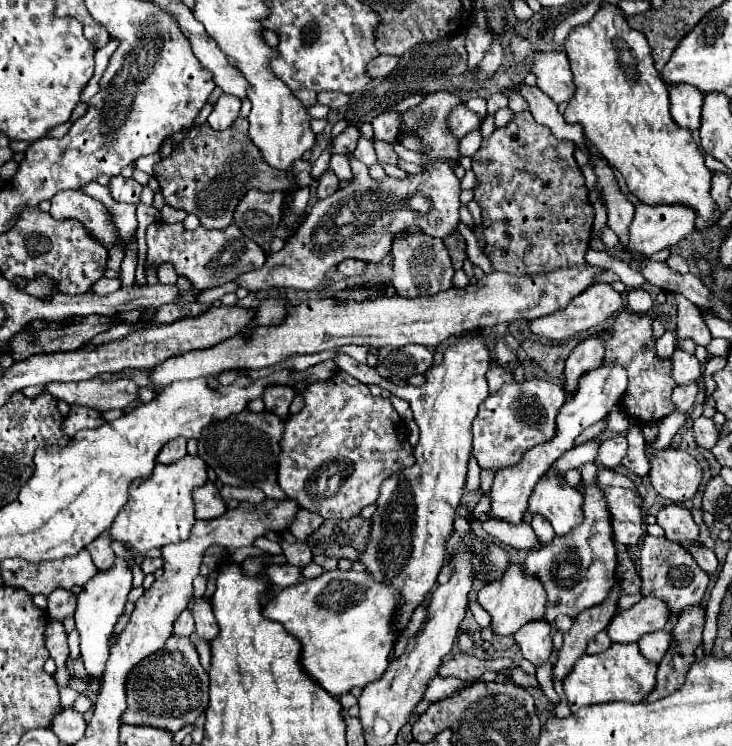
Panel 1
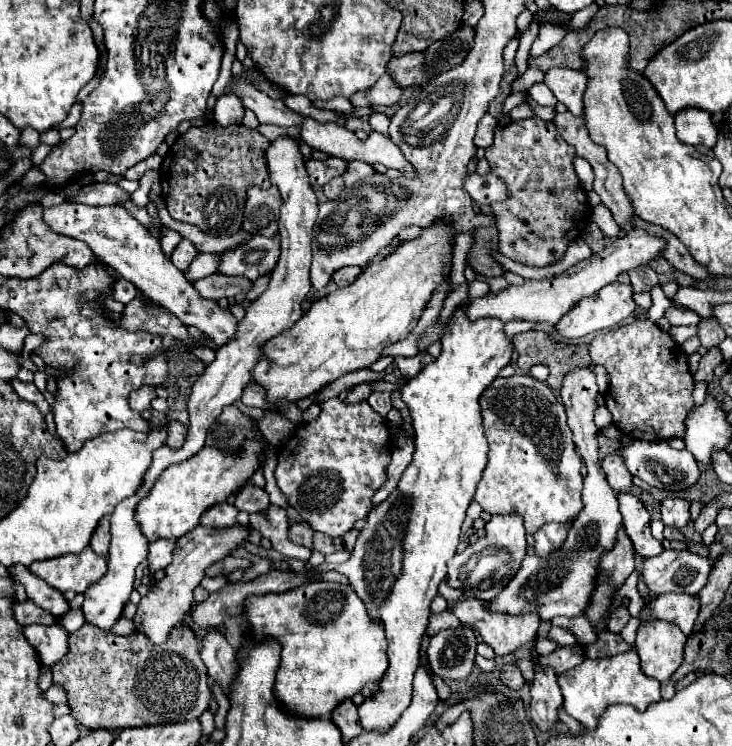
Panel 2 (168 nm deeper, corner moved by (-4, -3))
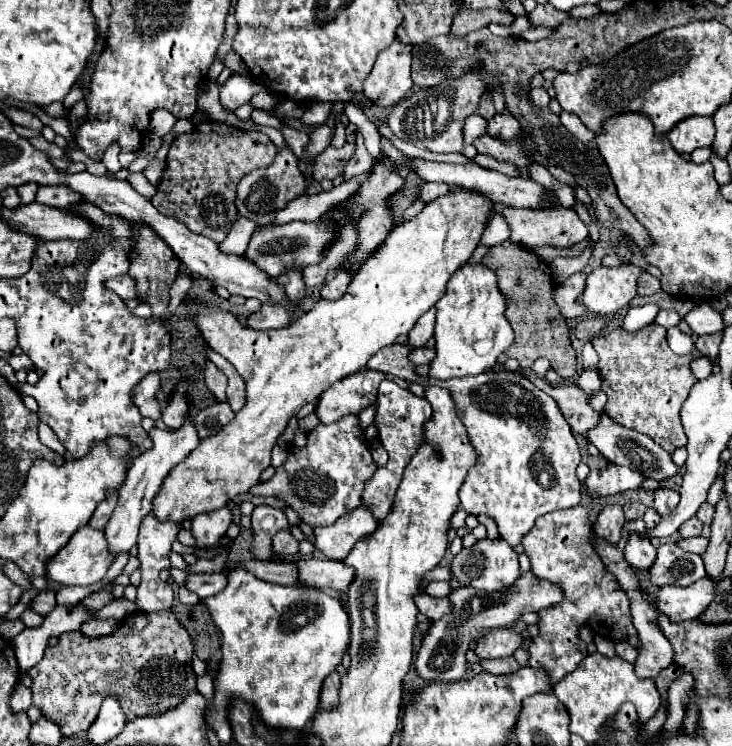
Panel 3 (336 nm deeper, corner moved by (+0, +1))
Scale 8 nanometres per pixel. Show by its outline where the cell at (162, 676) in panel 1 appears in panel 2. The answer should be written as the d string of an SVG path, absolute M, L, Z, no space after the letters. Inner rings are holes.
M84 624L78 632L70 634L66 658L52 666L52 682L68 694L68 706L74 720L90 730L94 728L122 730L146 724L186 722L200 718L210 704L206 666L200 660L200 650L194 632L184 624L178 624L162 646L150 646L146 634L134 632L130 636L118 636L114 632L100 630L98 626Z

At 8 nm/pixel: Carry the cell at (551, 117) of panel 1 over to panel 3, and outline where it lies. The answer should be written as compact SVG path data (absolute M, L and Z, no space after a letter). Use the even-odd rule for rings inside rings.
M562 112L562 114L560 114L560 122L562 122L576 138L580 138L580 140L584 140L584 138L588 136L588 128L580 122L580 118L578 118L576 114L572 114L572 112Z

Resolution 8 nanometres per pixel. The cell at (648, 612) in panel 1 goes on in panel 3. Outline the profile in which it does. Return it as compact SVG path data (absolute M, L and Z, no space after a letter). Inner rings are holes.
M708 578L694 582L694 586L662 586L656 594L658 610L670 618L670 622L694 620L714 600L716 584Z

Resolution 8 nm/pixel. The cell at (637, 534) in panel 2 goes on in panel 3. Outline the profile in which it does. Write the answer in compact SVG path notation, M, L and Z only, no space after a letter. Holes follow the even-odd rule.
M638 532L628 534L628 542L626 542L626 548L624 548L624 558L626 558L626 562L630 562L632 568L648 570L654 564L656 554L658 552L656 552L654 544L650 542L650 538L640 536Z

